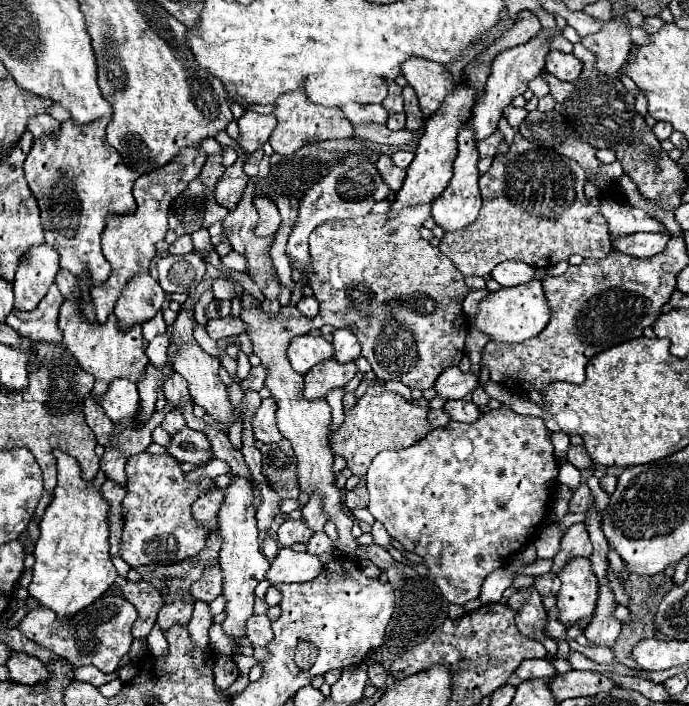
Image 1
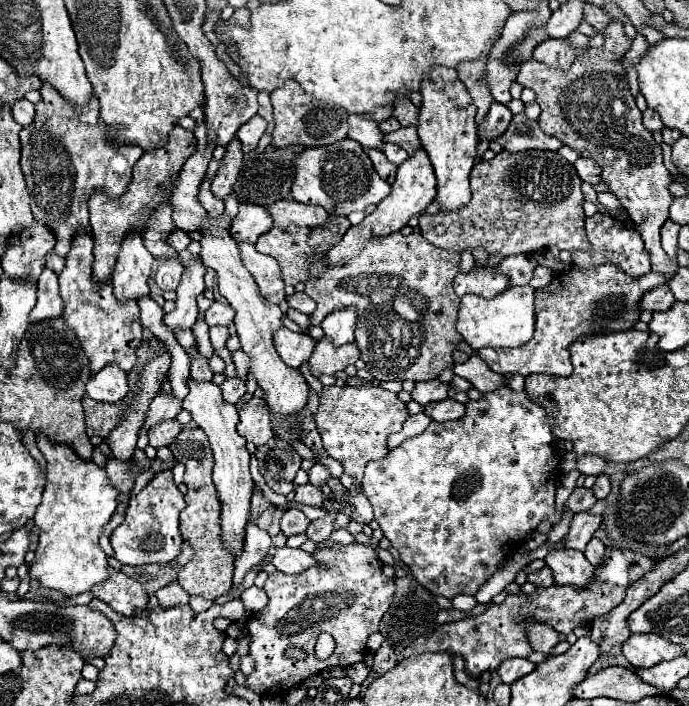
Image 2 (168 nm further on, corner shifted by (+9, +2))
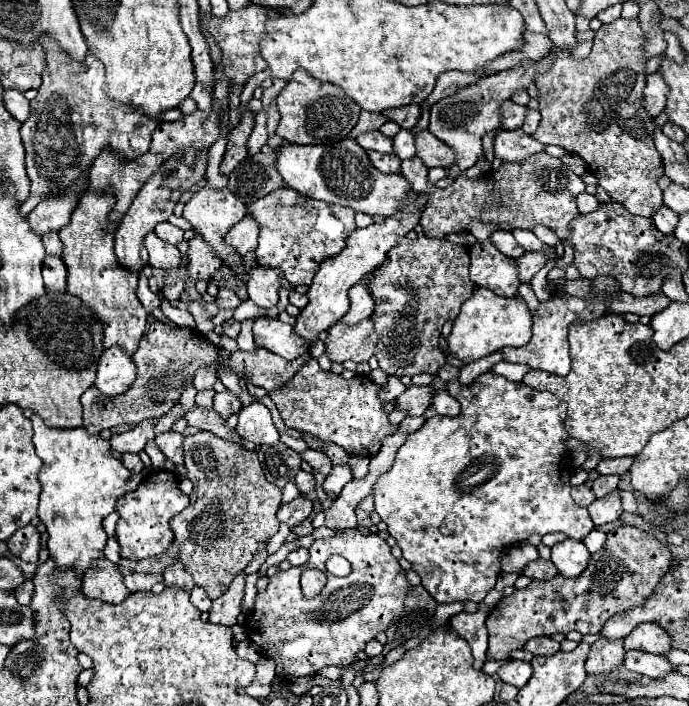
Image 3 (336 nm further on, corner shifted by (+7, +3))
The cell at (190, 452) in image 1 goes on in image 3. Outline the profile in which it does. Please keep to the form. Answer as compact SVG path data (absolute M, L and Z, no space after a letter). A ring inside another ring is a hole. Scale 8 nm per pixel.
M199 431L185 437L183 453L193 491L191 505L171 519L173 541L179 545L179 559L195 583L207 591L209 599L217 599L229 589L235 573L251 563L259 545L277 533L275 513L281 505L281 487L265 479L255 451L213 433Z

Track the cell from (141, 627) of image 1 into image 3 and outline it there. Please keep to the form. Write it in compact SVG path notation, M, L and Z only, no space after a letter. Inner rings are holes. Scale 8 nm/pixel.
M103 559L95 563L97 567L87 569L83 575L83 595L91 599L101 599L105 603L121 603L129 597L129 591L123 583L123 575L117 565Z

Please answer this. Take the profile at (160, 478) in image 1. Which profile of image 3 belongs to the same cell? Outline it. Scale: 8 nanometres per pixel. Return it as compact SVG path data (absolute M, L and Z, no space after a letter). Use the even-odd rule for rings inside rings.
M155 471L149 477L145 477L135 491L125 493L117 501L117 513L121 515L121 519L117 523L117 541L121 545L121 557L125 557L125 559L147 559L147 557L155 557L155 555L163 553L173 543L173 531L169 527L169 521L171 521L173 515L183 511L187 505L189 505L189 497L179 491L177 475L173 471Z

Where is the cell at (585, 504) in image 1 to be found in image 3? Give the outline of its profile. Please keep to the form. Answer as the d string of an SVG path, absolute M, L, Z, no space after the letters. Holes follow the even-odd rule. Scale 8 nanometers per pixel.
M585 485L573 487L571 495L573 495L575 503L577 503L577 505L581 505L581 507L589 507L589 505L595 501L595 495L593 495L593 491L591 491L589 487L585 487Z

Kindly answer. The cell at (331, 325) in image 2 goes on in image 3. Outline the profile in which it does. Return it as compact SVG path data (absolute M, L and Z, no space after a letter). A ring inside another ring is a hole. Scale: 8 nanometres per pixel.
M373 275L363 277L363 281L361 281L359 285L355 285L355 287L349 291L351 309L349 309L347 315L341 319L343 323L355 325L355 323L359 323L361 319L373 315L373 311L375 311L375 301L373 301L373 297L371 297L371 293L369 293L369 289L367 289L371 277L373 277Z

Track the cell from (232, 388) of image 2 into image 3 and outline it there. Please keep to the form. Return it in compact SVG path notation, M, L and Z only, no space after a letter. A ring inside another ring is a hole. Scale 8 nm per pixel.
M231 391L215 393L215 397L213 397L213 409L217 411L219 417L227 419L229 415L233 415L233 413L237 413L241 409L241 401Z

